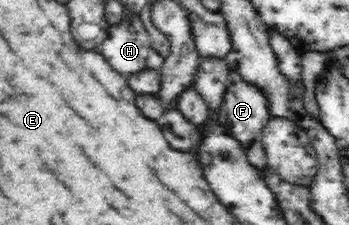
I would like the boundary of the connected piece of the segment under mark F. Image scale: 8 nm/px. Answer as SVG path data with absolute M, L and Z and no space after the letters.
M231 70L225 92L217 109L213 110L213 118L227 136L235 139L244 149L247 149L255 141L260 141L265 125L272 118L267 112L267 99L263 98L257 87L245 82L239 73Z

